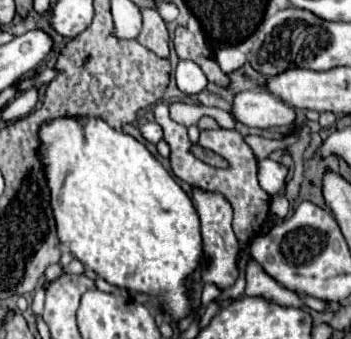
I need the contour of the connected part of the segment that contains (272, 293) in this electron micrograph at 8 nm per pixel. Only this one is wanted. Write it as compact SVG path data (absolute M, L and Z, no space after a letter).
M255 260L247 262L245 278L247 278L247 288L245 288L247 296L257 296L257 298L275 302L279 306L311 308L311 310L317 310L317 312L325 312L327 310L327 304L323 300L315 300L311 296L299 296L299 294L283 288L281 284L277 284L271 276L267 276L263 272L263 268Z

